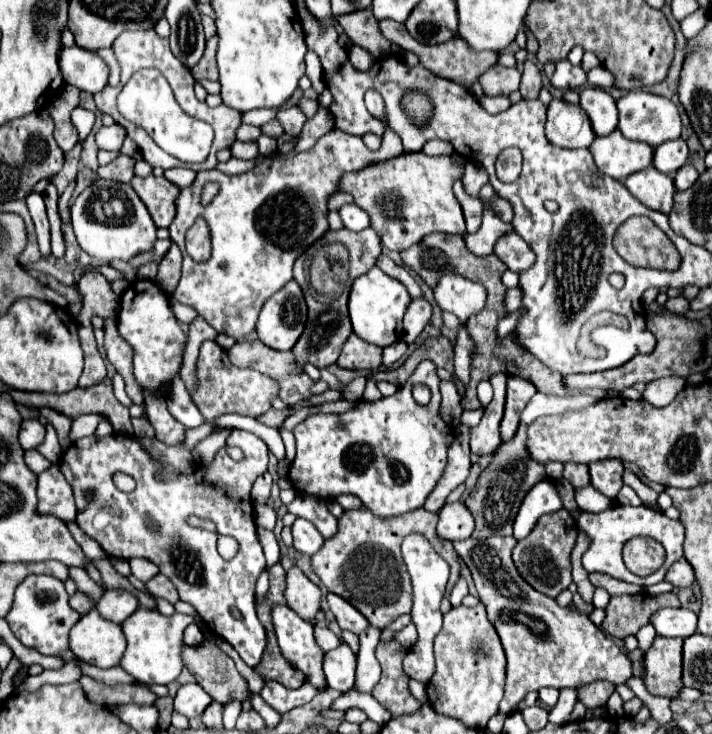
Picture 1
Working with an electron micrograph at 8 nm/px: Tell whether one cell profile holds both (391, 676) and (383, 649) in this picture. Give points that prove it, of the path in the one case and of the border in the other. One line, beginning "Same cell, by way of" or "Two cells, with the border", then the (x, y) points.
Same cell, by way of (389, 663)

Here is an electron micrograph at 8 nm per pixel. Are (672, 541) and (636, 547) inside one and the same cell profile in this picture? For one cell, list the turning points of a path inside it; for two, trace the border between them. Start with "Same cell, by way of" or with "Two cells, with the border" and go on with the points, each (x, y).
Two cells, with the border (656, 572), (665, 562), (666, 557), (664, 547), (657, 540), (649, 536), (633, 537), (623, 545), (622, 551)

